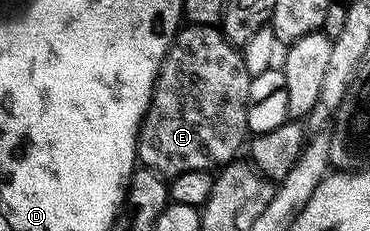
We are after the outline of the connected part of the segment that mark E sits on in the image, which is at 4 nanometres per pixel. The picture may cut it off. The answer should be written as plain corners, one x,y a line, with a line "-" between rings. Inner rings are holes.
189,24
178,29
177,37
169,48
169,55
165,57
165,65
157,76
153,99
141,124
141,136
137,140
140,165
172,180
183,172
213,172
234,161
240,155
237,153
240,152
245,138
247,142
249,134
247,92
250,77
245,67
244,53
230,43
216,25

